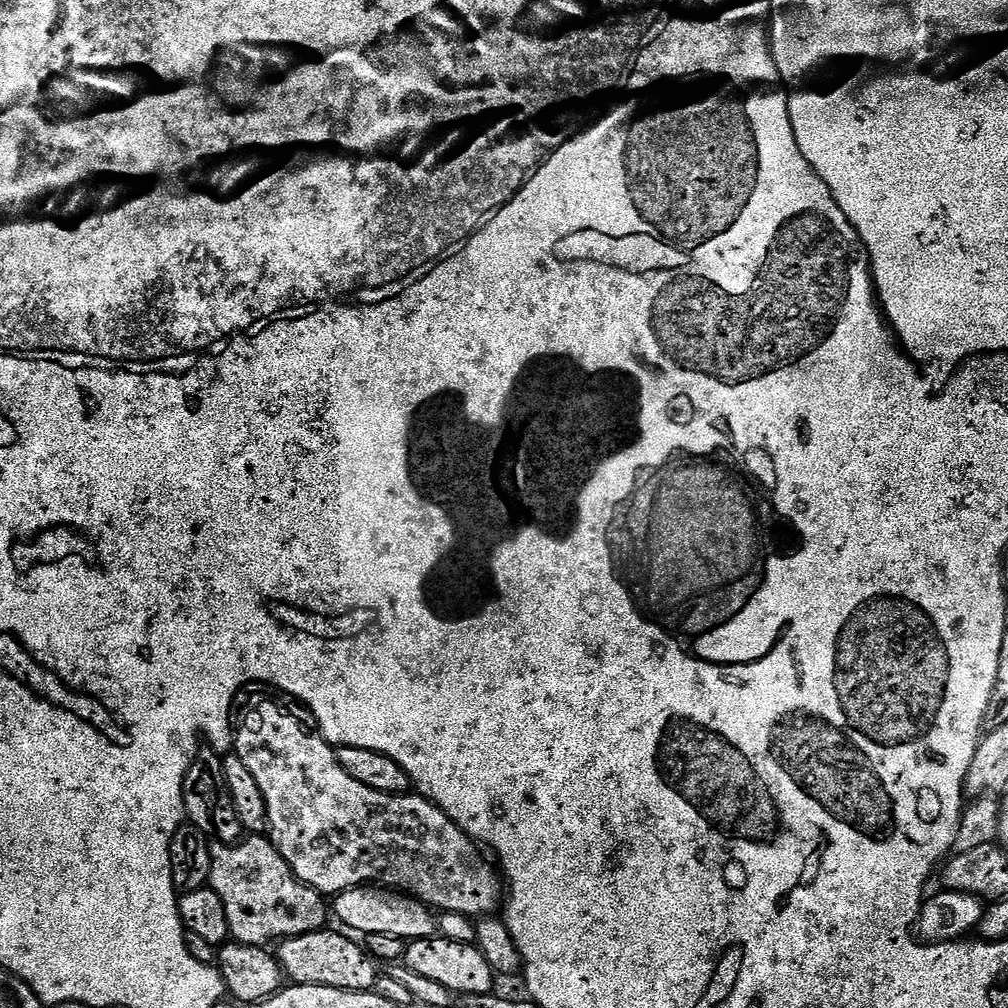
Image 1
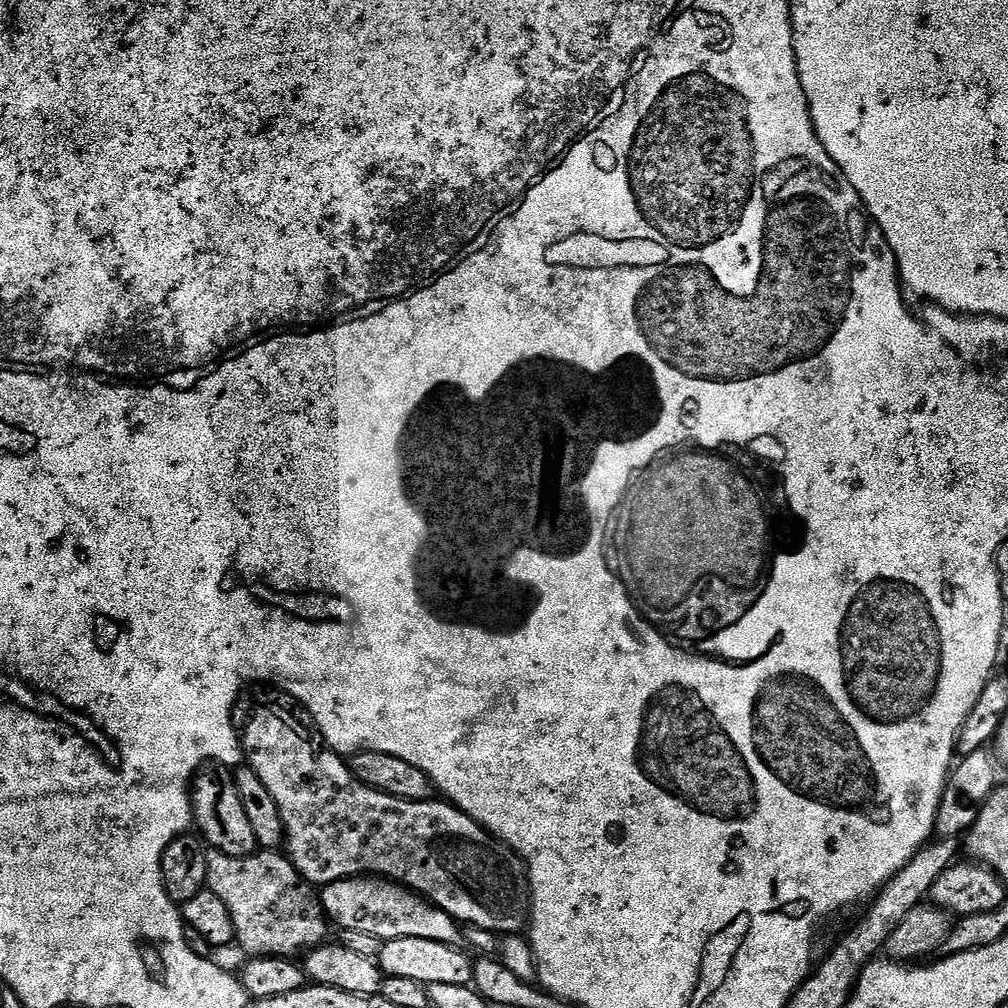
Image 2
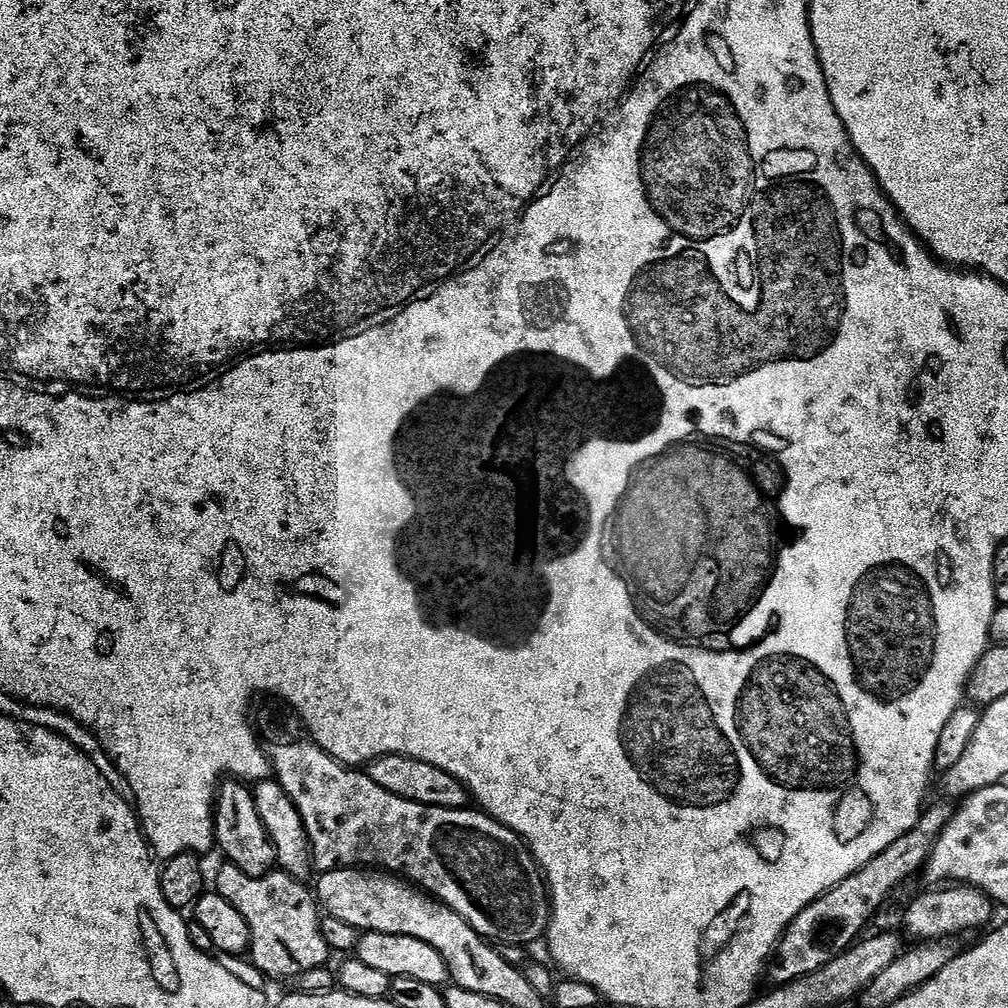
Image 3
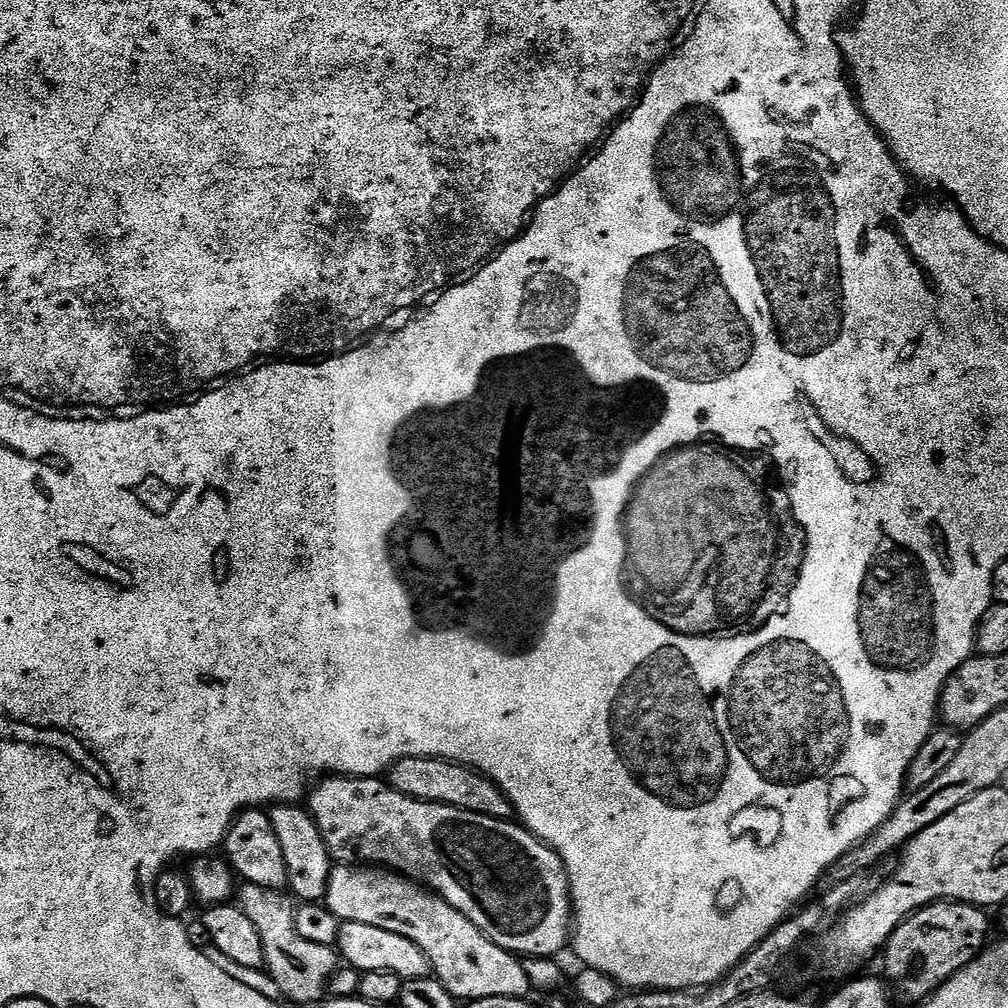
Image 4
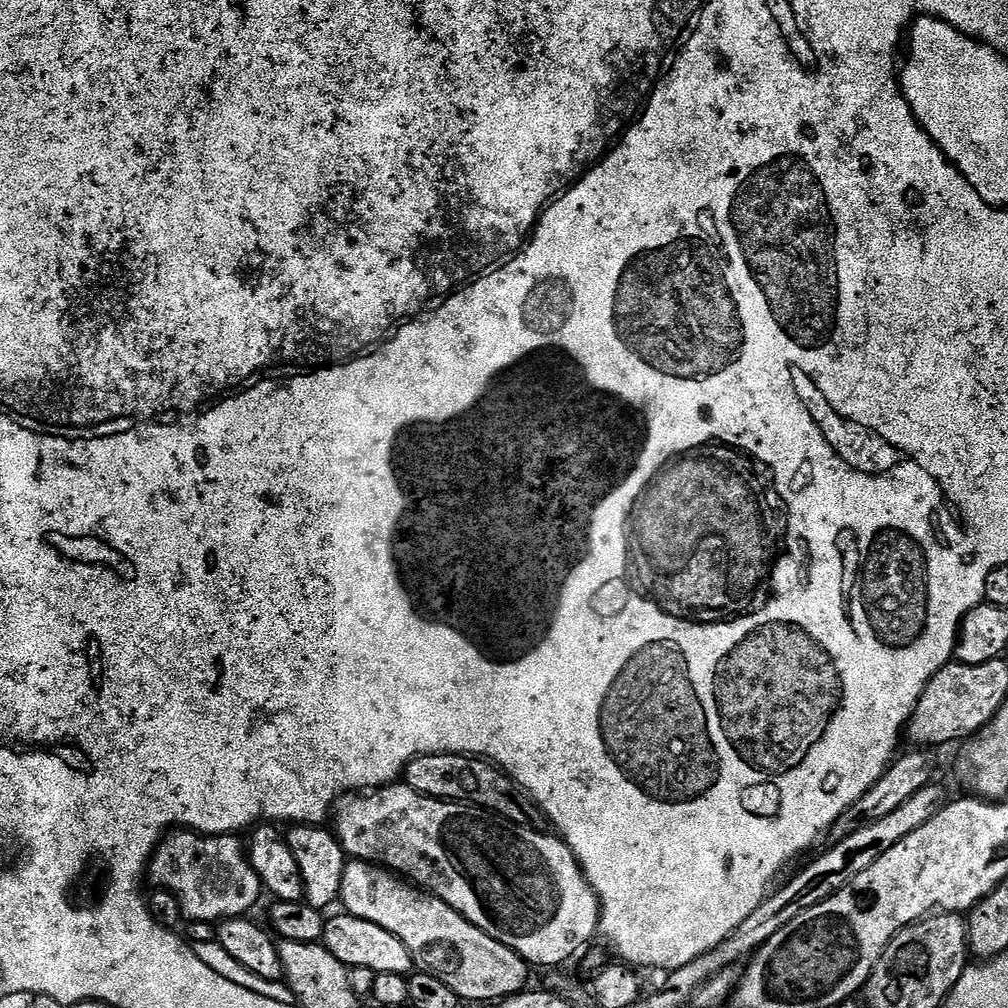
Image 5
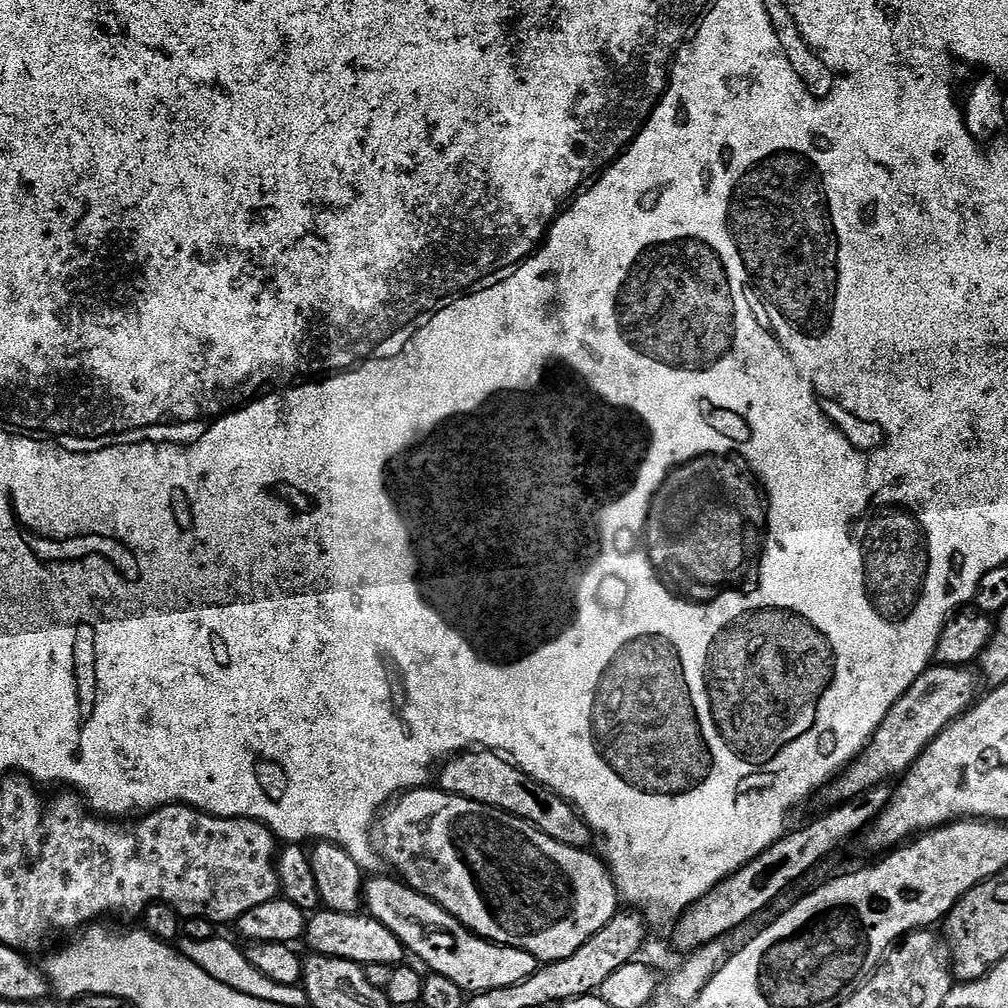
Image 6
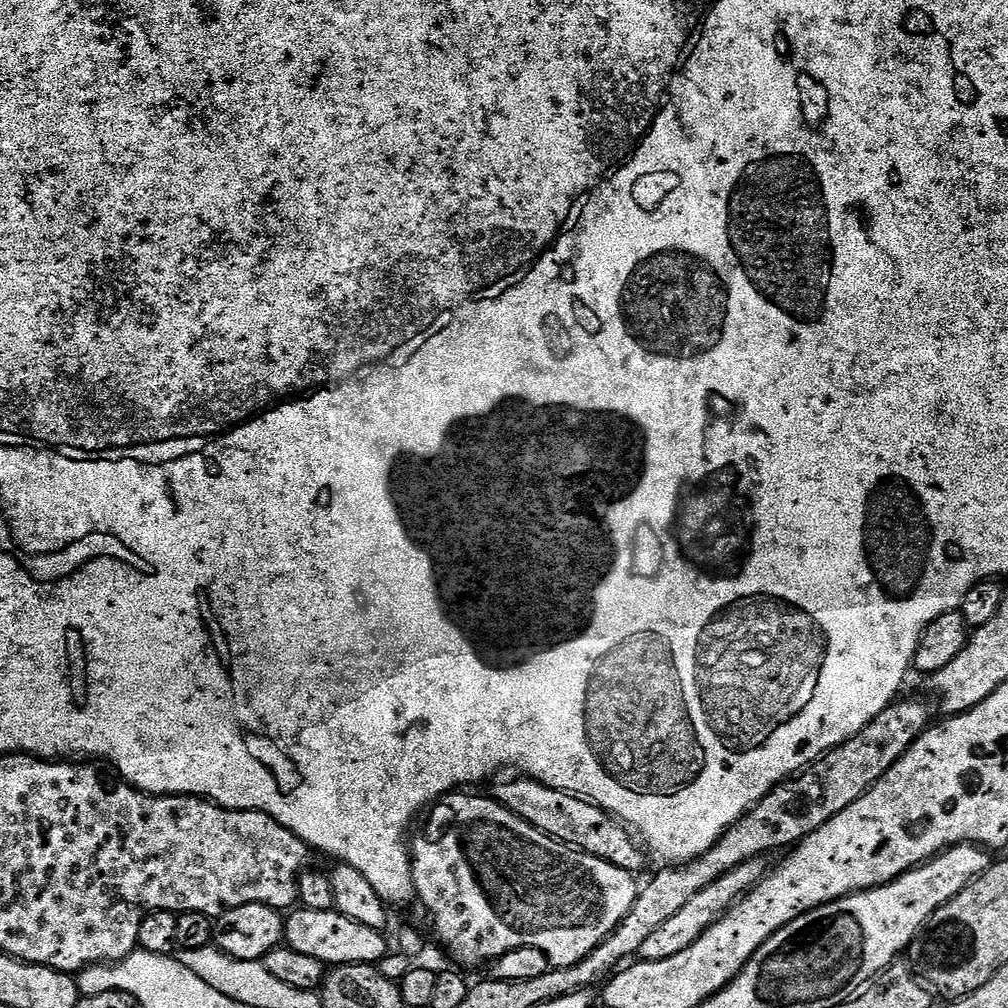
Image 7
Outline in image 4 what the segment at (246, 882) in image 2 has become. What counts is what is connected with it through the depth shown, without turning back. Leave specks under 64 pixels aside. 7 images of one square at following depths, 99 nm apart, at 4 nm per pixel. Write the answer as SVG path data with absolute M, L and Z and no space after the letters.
M241 883L238 888L238 907L258 929L262 938L264 968L278 986L281 997L285 1001L293 1000L296 1004L319 1005L328 992L328 979L336 973L338 967L337 949L331 944L306 942L306 938L298 934L297 905L287 891Z

